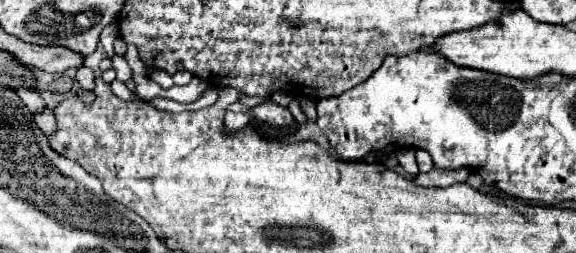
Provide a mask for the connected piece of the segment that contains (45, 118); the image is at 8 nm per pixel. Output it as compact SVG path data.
M45 109L45 113L41 113L41 115L35 115L35 121L37 121L39 129L41 129L47 137L51 137L51 135L57 131L55 117L53 117L53 113L51 113L49 109Z

